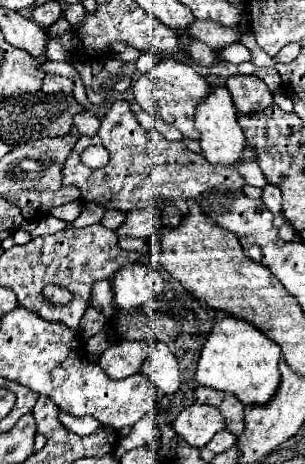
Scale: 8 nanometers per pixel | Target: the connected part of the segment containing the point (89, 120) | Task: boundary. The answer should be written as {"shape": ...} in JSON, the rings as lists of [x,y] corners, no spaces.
{"shape":[[[87,111],[85,115],[81,113],[81,115],[77,115],[75,117],[77,121],[75,121],[75,129],[81,133],[81,135],[93,135],[93,133],[97,133],[99,131],[99,119],[91,113],[91,111]]]}

